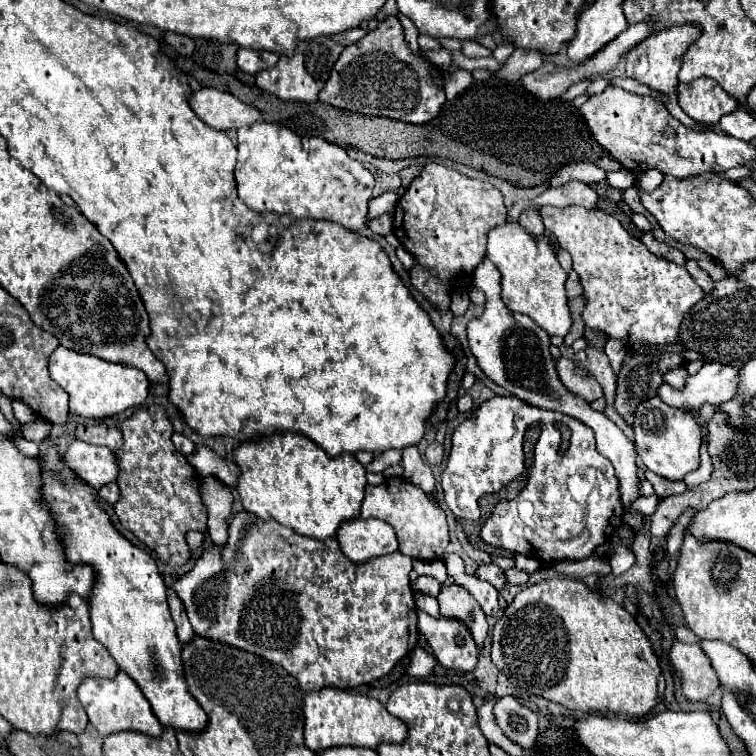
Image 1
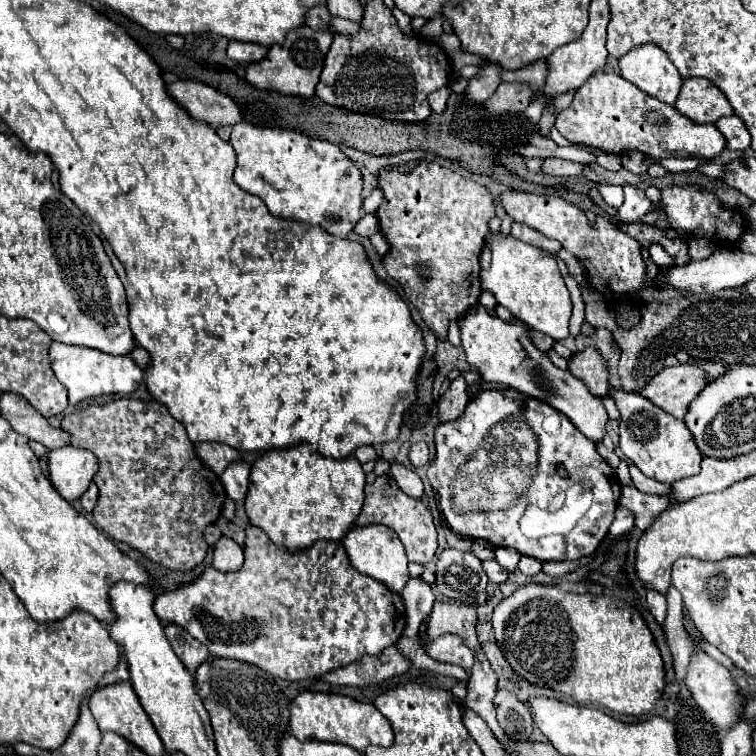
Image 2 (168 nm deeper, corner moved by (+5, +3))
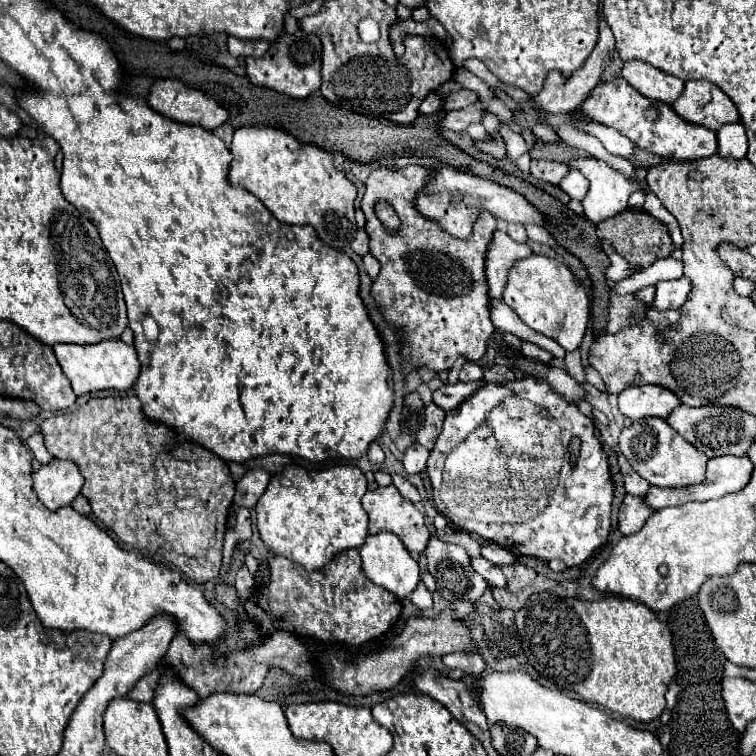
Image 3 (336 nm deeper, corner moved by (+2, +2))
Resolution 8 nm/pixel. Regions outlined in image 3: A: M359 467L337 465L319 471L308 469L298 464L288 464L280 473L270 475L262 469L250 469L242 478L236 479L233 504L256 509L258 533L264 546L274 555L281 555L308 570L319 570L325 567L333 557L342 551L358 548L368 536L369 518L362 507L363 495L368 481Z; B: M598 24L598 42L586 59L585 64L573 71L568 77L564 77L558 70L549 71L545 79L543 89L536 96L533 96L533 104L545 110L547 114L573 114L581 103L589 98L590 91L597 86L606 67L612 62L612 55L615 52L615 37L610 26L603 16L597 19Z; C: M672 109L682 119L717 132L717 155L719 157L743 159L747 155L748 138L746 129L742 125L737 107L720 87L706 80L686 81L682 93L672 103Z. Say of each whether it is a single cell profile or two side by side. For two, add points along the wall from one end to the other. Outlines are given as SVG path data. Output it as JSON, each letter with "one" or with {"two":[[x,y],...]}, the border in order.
{"A":{"two":[[271,475],[262,491],[254,507]]},"B":"one","C":{"two":[[740,120],[726,122],[717,132]]}}

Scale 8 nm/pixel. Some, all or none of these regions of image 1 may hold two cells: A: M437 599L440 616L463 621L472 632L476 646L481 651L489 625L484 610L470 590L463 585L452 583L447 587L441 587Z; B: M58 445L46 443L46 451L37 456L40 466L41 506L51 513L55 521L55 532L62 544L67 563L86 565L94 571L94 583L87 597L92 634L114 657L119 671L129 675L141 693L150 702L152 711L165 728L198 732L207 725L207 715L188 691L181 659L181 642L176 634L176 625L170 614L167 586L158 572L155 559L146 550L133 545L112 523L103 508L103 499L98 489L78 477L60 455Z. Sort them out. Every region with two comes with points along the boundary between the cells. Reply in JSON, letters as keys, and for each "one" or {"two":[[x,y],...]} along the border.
{"A":"one","B":"one"}

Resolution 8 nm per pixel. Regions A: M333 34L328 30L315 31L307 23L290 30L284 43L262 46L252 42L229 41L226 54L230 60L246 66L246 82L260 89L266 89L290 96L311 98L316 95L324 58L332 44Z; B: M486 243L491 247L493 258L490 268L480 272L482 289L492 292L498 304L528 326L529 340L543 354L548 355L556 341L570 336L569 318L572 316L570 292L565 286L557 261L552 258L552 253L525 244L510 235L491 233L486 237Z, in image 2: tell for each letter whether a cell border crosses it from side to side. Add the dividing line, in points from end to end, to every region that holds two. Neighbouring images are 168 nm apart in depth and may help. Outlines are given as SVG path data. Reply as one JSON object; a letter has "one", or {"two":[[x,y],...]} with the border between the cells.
{"A":{"two":[[268,47],[261,58],[257,61],[248,62],[245,65]]},"B":{"two":[[528,329],[541,331],[555,341]]}}

